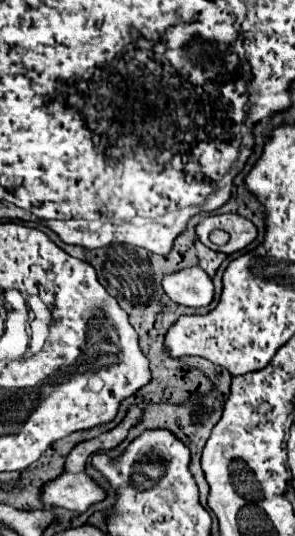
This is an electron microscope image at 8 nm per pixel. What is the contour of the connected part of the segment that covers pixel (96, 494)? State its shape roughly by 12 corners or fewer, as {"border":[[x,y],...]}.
{"border":[[84,472],[60,474],[42,504],[86,512],[104,490]]}

